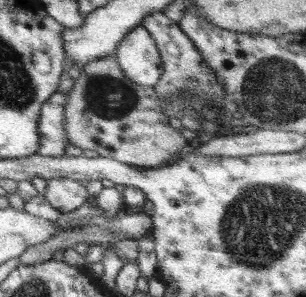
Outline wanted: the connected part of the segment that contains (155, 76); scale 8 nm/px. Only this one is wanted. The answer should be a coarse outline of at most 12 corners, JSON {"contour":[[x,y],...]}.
{"contour":[[149,28],[119,46],[125,74],[147,88],[163,78],[163,56]]}

